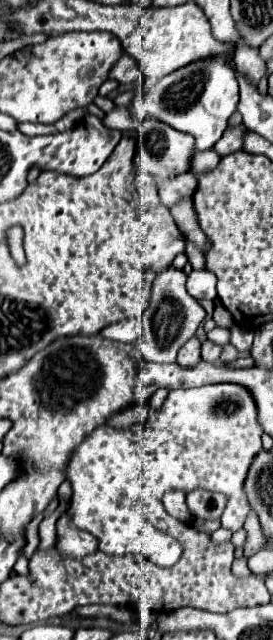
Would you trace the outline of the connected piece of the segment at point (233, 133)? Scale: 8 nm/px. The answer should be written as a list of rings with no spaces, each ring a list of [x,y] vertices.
[[[239,125],[235,129],[227,129],[223,137],[214,145],[214,150],[220,155],[225,156],[235,151],[243,151],[243,139],[245,139],[245,125]]]

